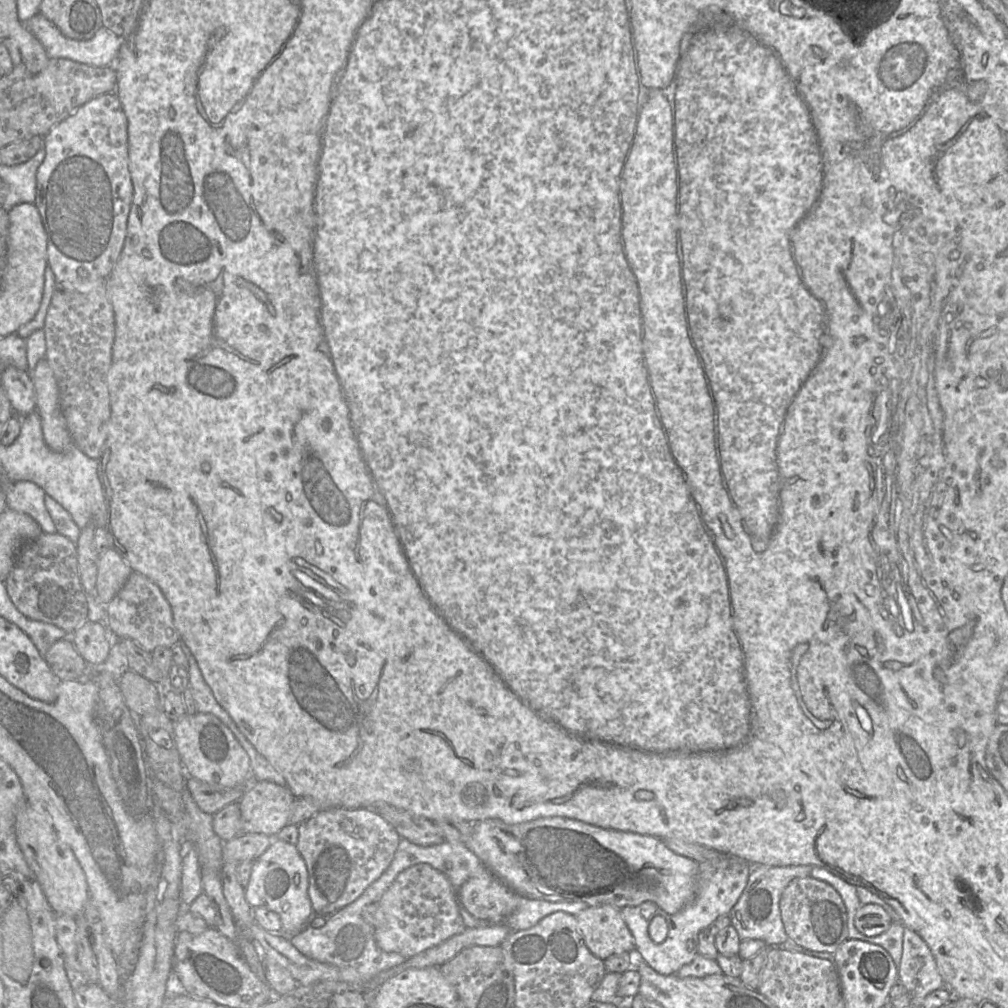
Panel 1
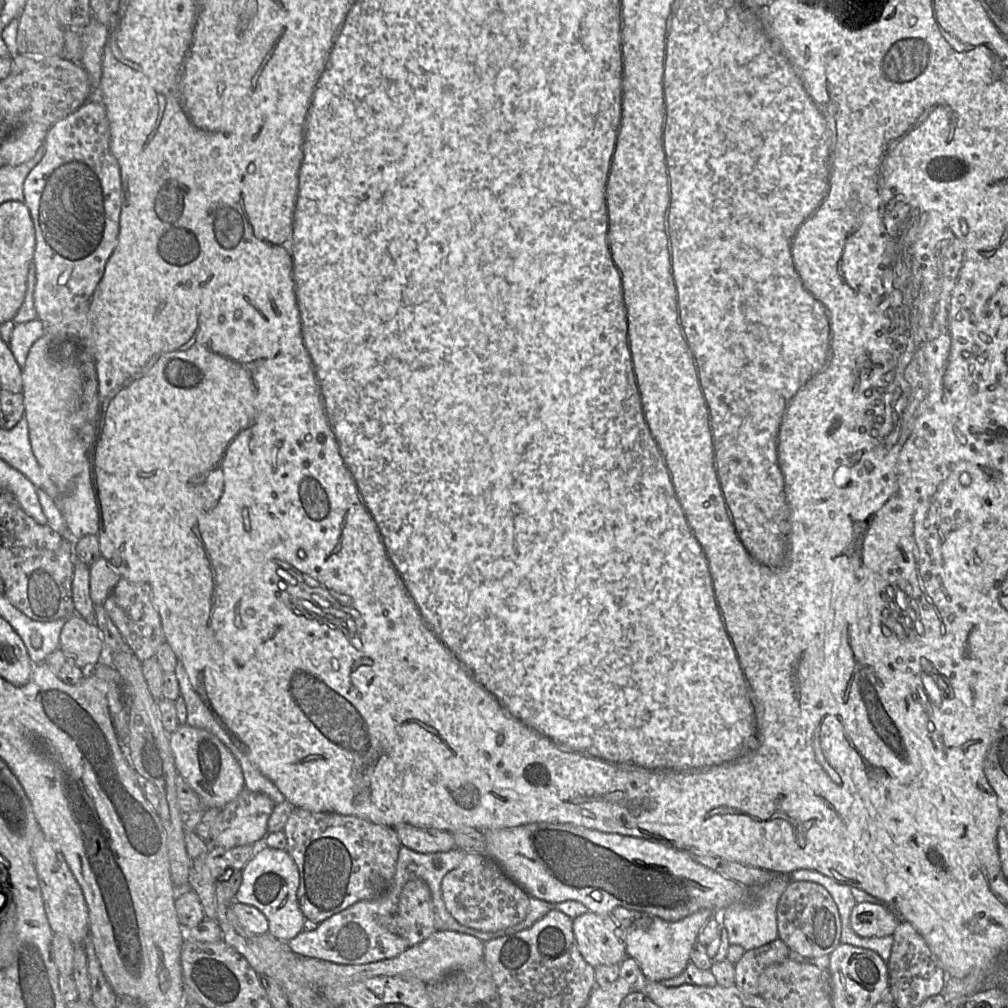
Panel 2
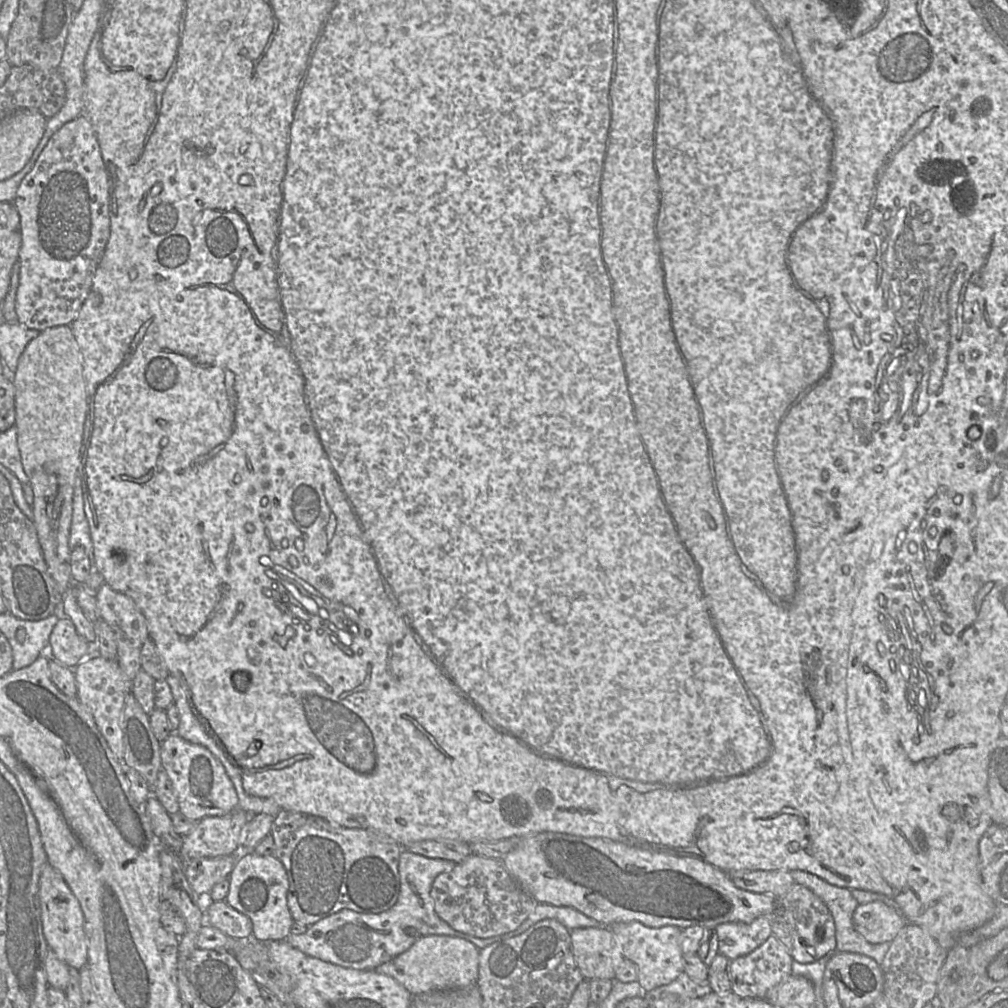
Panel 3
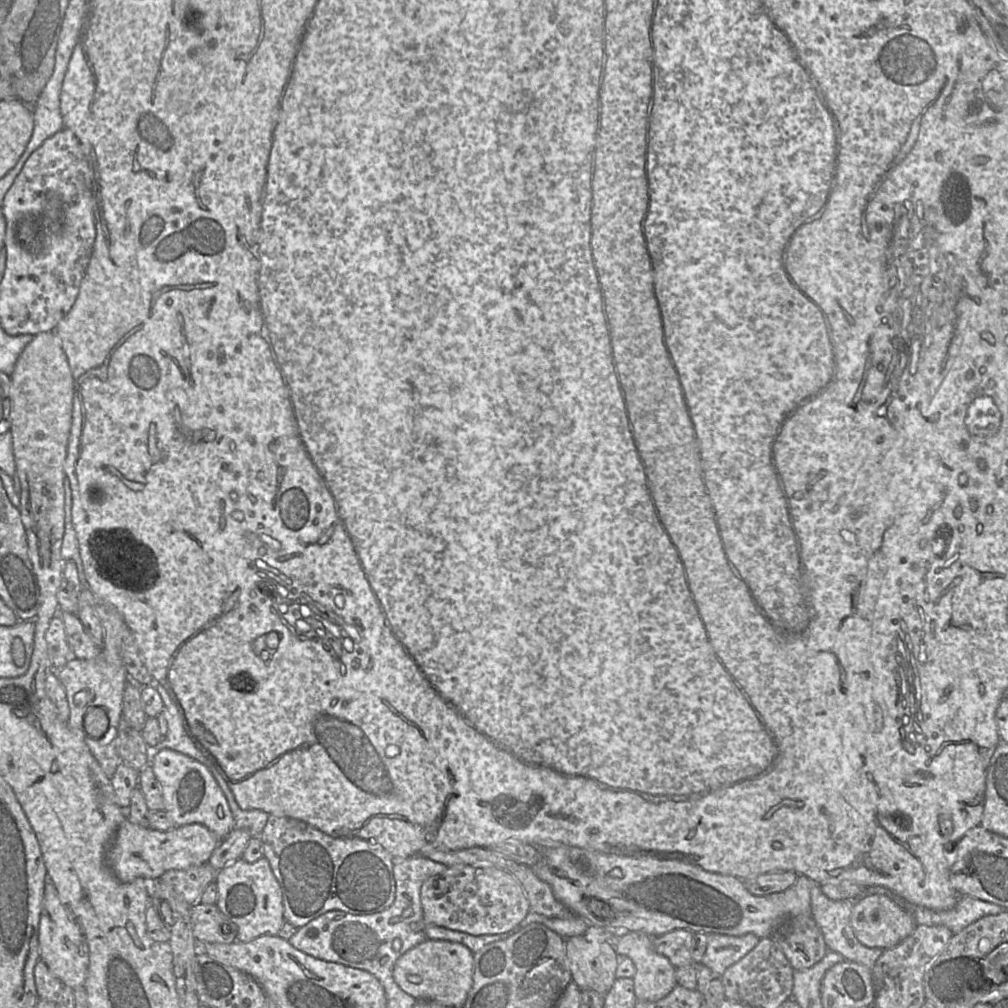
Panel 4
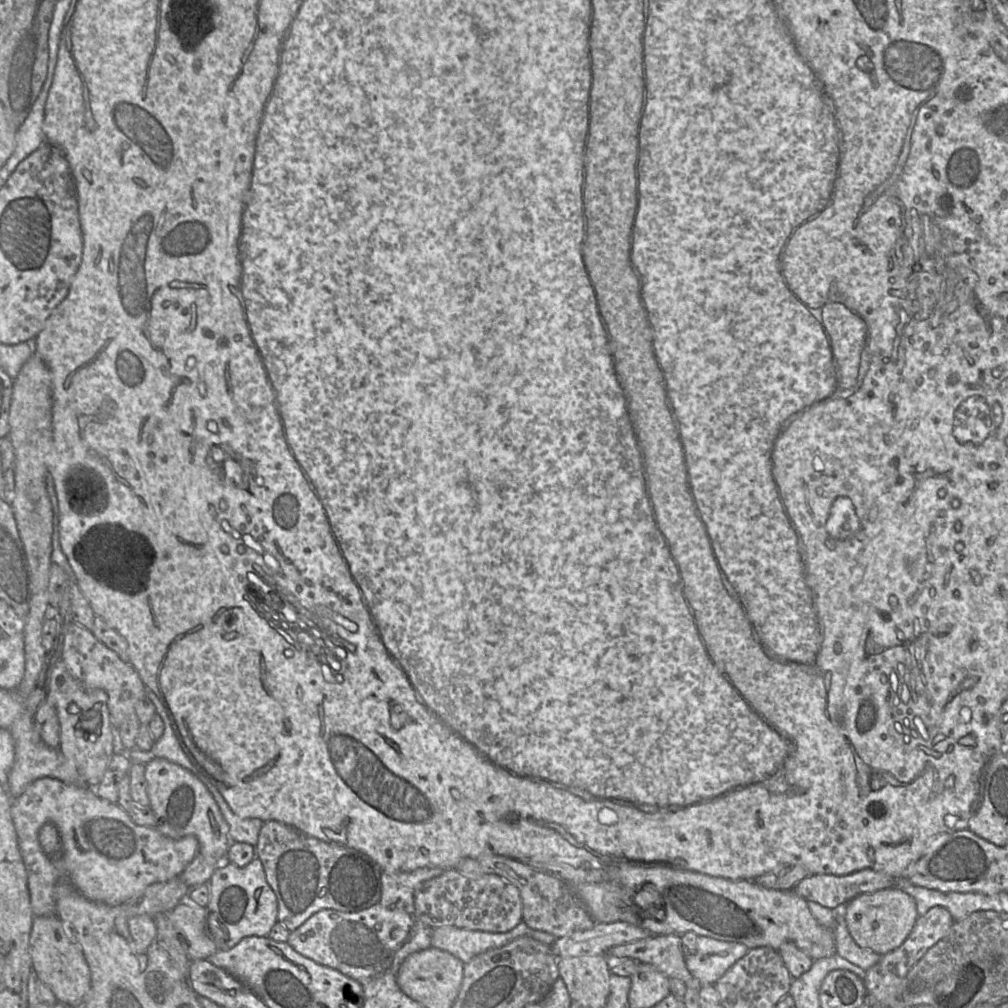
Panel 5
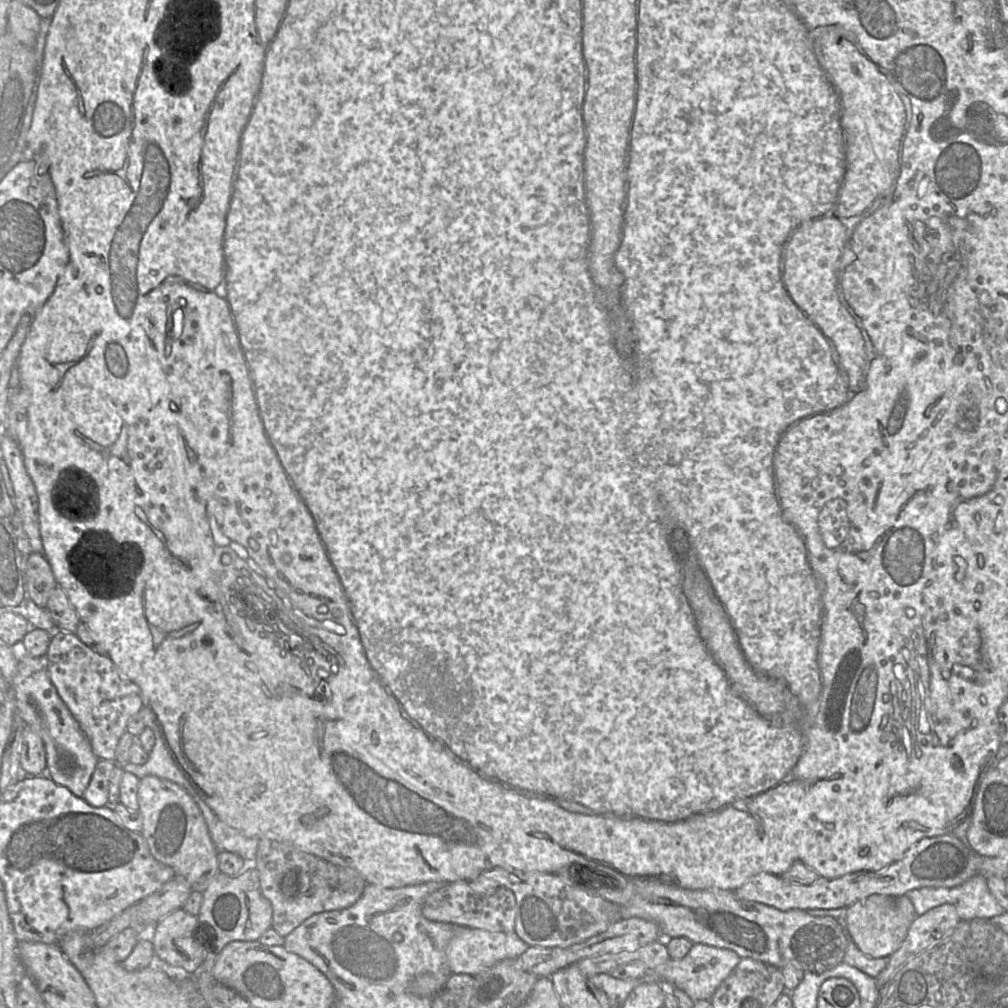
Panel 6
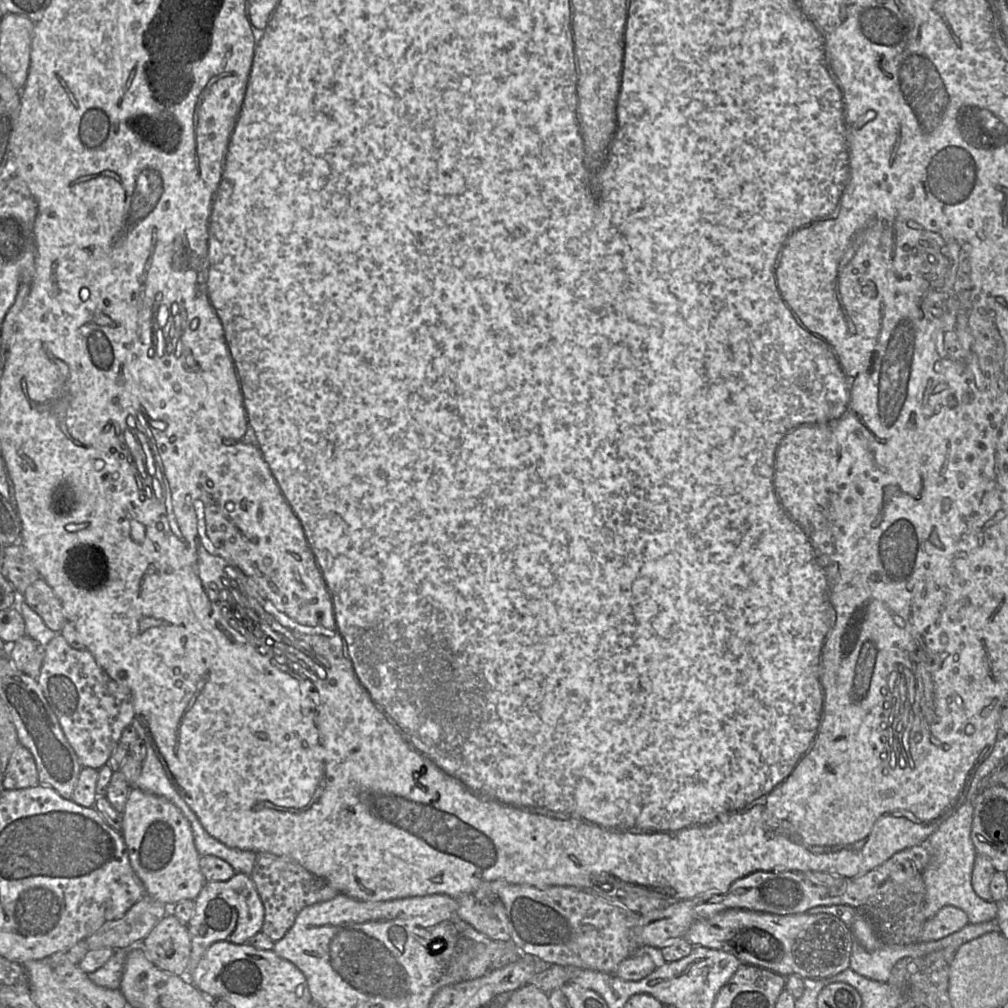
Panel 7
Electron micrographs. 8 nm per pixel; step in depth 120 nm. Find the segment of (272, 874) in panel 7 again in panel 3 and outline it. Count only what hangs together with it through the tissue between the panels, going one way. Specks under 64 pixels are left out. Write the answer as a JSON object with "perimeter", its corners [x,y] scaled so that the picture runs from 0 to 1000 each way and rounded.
{"perimeter":[[[279,804],[275,808],[268,828],[272,833],[270,848],[281,857],[285,866],[285,898],[294,916],[307,920],[343,902],[355,906],[376,907],[393,896],[397,884],[395,858],[400,842],[394,835],[366,823],[341,821],[316,811],[286,804]]]}

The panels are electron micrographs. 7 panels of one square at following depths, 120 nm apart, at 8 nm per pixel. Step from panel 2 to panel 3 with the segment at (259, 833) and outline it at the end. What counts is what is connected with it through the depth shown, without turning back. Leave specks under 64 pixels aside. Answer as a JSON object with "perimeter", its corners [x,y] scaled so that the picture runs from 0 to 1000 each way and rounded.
{"perimeter":[[[235,801],[223,810],[206,810],[194,821],[182,829],[178,848],[184,856],[196,851],[234,848],[241,820],[253,809]]]}

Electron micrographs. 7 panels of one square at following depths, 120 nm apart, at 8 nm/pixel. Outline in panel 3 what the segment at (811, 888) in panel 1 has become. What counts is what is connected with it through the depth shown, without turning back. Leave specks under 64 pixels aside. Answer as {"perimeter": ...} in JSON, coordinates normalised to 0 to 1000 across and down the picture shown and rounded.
{"perimeter":[[[789,875],[779,888],[769,891],[770,896],[765,907],[766,928],[776,935],[787,953],[795,956],[808,955],[821,945],[829,944],[827,912],[811,888]]]}

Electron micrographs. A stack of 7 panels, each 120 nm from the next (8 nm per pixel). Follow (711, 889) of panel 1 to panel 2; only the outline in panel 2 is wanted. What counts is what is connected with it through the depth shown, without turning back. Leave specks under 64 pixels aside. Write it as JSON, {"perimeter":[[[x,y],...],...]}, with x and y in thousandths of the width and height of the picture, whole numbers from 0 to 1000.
{"perimeter":[[[617,900],[611,901],[606,908],[619,931],[622,948],[633,955],[640,972],[657,974],[674,968],[681,961],[693,924],[708,910],[709,905],[698,902],[672,915],[662,915]]]}

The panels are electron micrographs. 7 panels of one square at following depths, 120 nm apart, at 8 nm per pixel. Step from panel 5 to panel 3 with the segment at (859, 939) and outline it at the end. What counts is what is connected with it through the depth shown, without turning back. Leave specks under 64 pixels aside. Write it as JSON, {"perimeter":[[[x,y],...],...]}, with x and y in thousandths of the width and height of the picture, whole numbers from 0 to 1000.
{"perimeter":[[[875,894],[852,897],[845,913],[849,925],[864,937],[885,935],[900,917],[891,901]]]}

